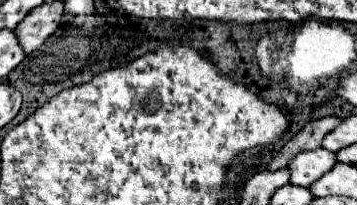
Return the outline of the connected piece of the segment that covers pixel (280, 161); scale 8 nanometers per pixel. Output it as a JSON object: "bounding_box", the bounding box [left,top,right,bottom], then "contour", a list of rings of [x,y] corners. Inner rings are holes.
{"bounding_box":[269,117,341,169],"contour":[[[323,117],[323,119],[315,119],[311,123],[307,123],[295,137],[291,137],[285,147],[275,155],[275,159],[269,163],[269,169],[283,169],[289,165],[289,161],[303,151],[313,151],[319,149],[323,143],[323,137],[327,133],[331,133],[335,127],[339,127],[341,117]]]}

